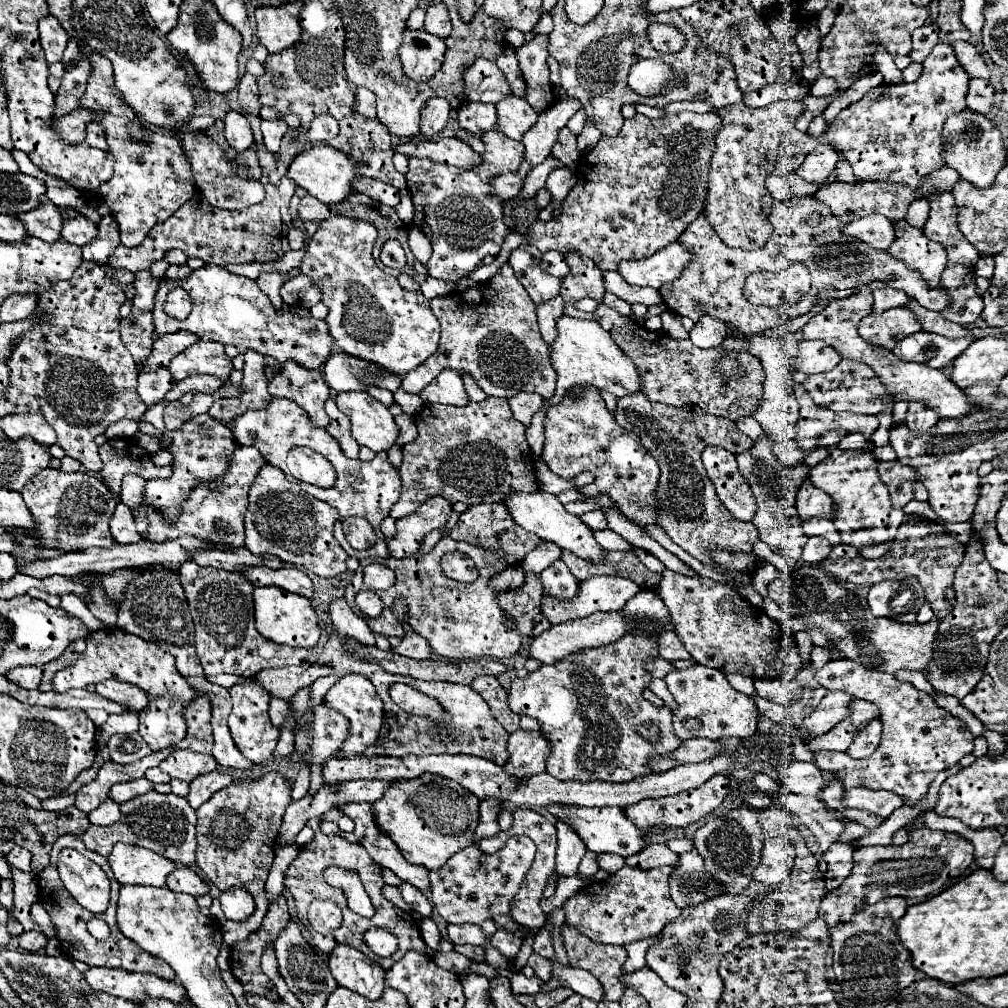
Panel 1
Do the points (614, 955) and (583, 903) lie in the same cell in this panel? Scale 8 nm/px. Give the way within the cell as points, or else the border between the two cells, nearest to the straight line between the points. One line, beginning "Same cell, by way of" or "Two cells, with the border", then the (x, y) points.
Two cells, with the border (565, 922), (575, 925), (577, 930), (580, 930), (596, 943), (625, 946)

